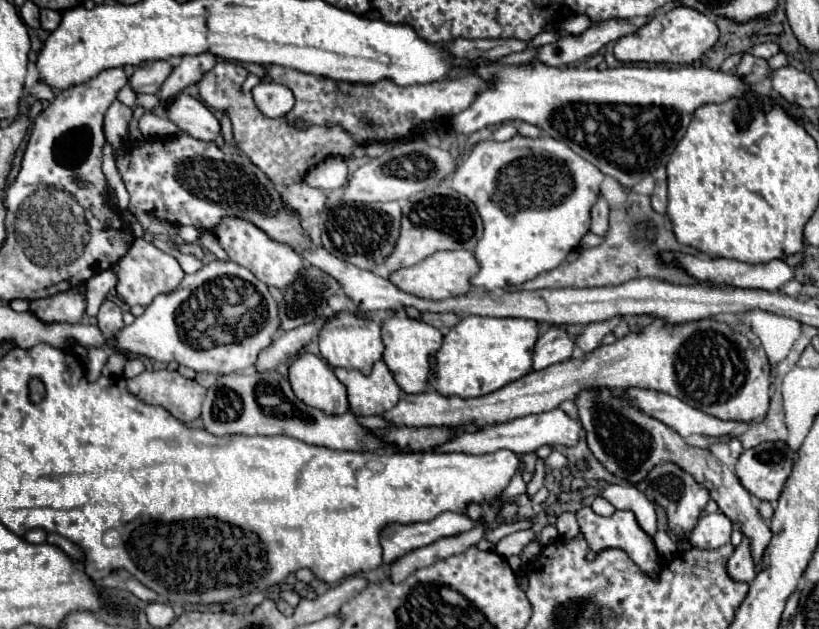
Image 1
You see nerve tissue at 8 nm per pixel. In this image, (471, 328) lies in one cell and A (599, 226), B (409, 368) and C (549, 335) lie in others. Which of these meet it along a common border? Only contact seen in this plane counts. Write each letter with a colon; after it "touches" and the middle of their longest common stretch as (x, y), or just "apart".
A: apart
B: touches (427, 359)
C: touches (533, 347)

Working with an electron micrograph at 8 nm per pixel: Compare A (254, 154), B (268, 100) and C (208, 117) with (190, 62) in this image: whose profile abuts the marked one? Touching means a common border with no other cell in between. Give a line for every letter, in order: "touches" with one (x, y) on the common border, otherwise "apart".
A: touches (207, 71)
B: apart
C: touches (172, 101)

